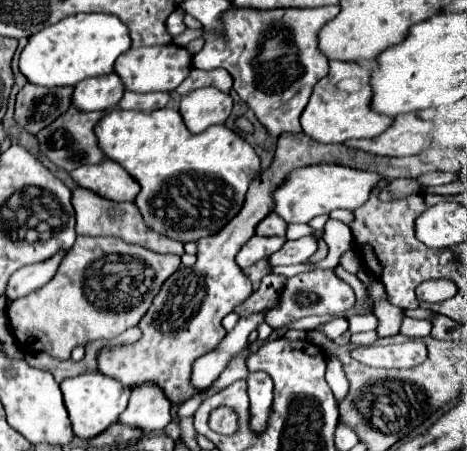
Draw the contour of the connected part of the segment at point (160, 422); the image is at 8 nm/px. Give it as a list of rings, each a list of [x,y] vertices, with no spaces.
[[[143,385],[133,389],[127,409],[119,415],[119,423],[141,429],[145,433],[161,431],[167,423],[171,423],[169,409],[171,401],[163,395],[161,387]]]

